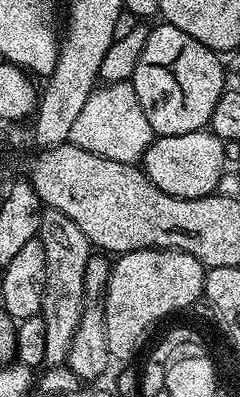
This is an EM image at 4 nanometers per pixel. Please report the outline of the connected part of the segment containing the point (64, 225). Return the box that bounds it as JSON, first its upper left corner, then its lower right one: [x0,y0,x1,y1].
[38,209,92,365]

